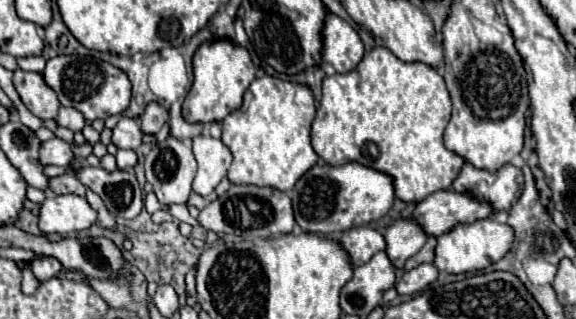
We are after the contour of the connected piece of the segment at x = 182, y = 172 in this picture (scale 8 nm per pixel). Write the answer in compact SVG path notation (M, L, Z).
M168 136L162 142L156 142L144 160L144 168L146 168L146 180L154 186L154 192L162 204L188 202L188 196L192 192L194 172L196 172L196 160L194 160L192 148L186 142L176 140L172 136Z

